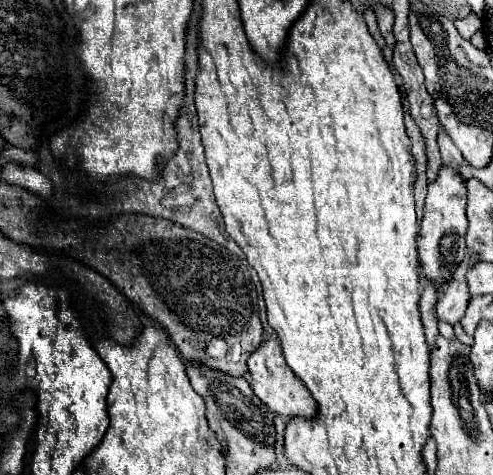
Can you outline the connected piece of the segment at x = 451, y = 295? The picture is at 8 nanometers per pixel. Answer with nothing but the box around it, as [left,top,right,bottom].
[436,259,474,325]

